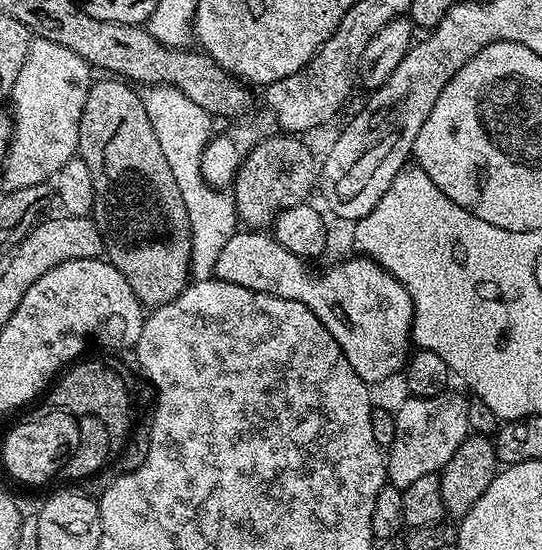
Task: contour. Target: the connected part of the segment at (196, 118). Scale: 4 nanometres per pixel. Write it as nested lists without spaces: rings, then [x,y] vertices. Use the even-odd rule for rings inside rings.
[[[148,86],[142,91],[141,97],[145,112],[149,112],[149,124],[153,124],[153,132],[157,132],[161,152],[165,152],[165,160],[169,160],[169,168],[177,179],[181,200],[185,200],[185,212],[189,212],[191,278],[196,282],[204,282],[215,277],[221,248],[225,248],[225,243],[237,233],[234,197],[230,193],[220,192],[214,186],[208,186],[201,176],[201,158],[213,137],[212,115],[193,104],[193,100],[189,100],[189,96],[185,96],[175,86]]]

